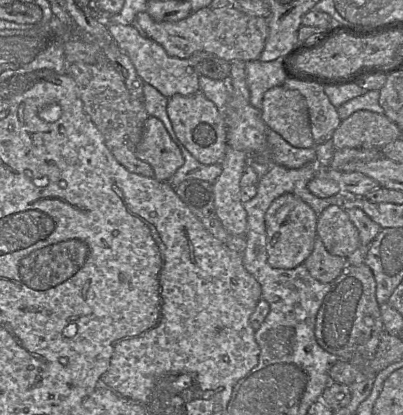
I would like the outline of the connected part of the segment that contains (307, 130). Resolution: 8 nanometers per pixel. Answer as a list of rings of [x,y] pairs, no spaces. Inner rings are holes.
[[[283,85],[267,90],[261,114],[266,125],[293,146],[300,148],[315,146],[307,104],[297,90],[288,89]]]

